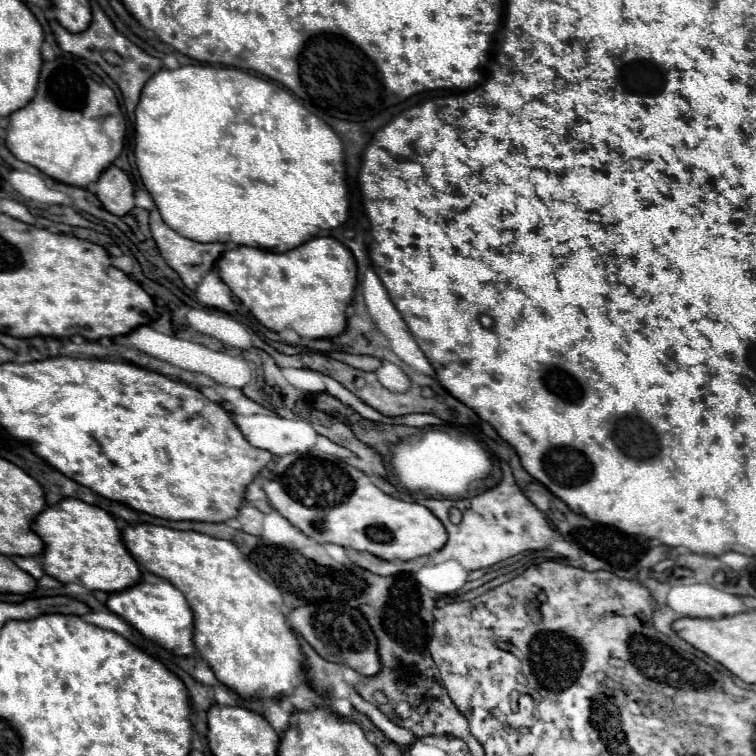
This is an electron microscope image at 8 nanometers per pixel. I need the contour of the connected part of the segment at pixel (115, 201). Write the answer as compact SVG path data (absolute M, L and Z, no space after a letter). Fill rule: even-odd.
M113 164L107 170L103 170L99 180L95 182L95 194L101 200L101 204L111 214L117 214L117 216L127 214L135 206L133 204L133 184L129 176Z

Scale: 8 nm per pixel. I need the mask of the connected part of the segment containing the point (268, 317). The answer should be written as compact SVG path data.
M331 236L311 238L285 254L237 246L223 252L217 270L231 292L269 330L281 332L291 328L303 338L333 338L345 330L357 266L351 250Z

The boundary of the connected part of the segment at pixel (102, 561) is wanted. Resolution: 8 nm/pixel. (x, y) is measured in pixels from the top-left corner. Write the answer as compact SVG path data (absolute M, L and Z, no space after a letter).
M65 498L55 506L47 506L31 524L31 530L43 540L43 552L39 556L43 572L63 584L81 584L87 590L119 592L127 584L139 580L139 564L127 552L115 518L77 498Z

